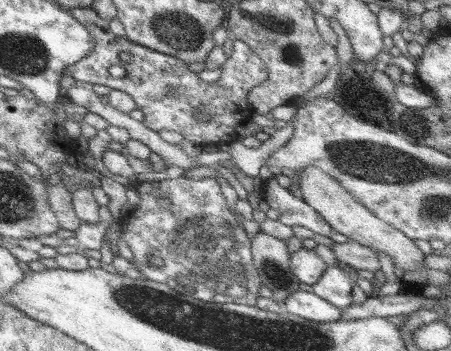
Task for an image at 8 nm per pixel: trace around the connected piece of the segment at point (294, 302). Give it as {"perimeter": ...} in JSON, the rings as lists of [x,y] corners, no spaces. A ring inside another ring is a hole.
{"perimeter":[[[301,289],[290,294],[282,307],[285,312],[316,322],[334,322],[340,319],[343,313],[342,309],[326,302],[313,292]]]}

